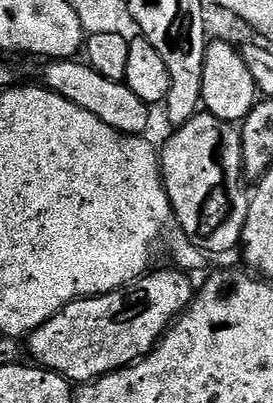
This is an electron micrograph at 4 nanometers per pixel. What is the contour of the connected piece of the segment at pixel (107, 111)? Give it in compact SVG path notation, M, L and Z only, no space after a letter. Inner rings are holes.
M81 59L68 61L50 60L45 69L44 88L50 89L55 95L63 95L63 99L71 99L75 107L83 107L83 111L91 111L95 119L103 119L107 127L120 133L141 135L149 125L150 106L145 104L131 87L122 81L112 81Z

